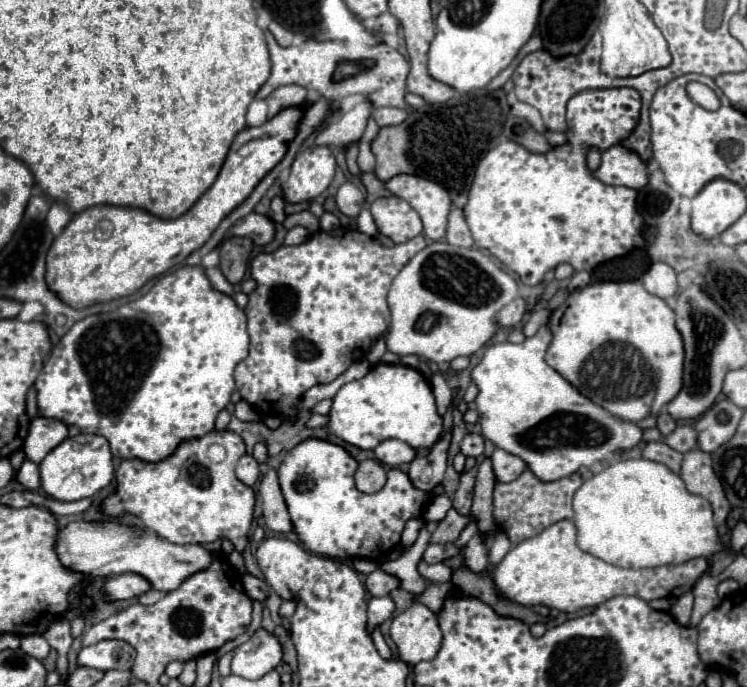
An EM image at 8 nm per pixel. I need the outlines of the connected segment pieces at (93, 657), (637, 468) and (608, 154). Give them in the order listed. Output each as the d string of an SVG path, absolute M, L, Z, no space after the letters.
M109 639L109 641L99 641L95 645L83 647L77 661L83 667L93 667L93 669L101 669L101 671L109 671L109 669L131 669L135 659L135 649L125 643L125 641L117 641L117 639Z
M625 459L625 461L619 461L619 463L615 463L615 465L611 465L611 467L607 467L607 469L605 469L605 471L601 471L601 473L597 473L597 475L593 475L593 477L591 477L591 479L587 479L587 481L585 481L585 483L583 483L583 485L581 485L581 487L579 487L579 489L577 489L577 493L575 493L575 497L573 497L573 509L575 509L575 517L573 517L573 520L567 520L567 521L573 521L573 525L575 525L575 529L577 529L577 545L579 545L579 547L581 547L581 549L583 549L583 551L585 551L585 553L589 553L589 555L595 555L595 557L599 557L599 559L603 559L603 561L605 561L605 563L611 563L611 565L615 565L615 567L633 567L633 569L643 569L643 567L661 567L661 565L679 565L679 563L685 563L685 561L687 561L687 559L695 559L695 557L709 557L709 555L713 555L713 553L719 553L719 551L721 551L721 549L723 549L723 543L721 543L721 539L719 539L719 533L717 533L717 527L715 527L715 521L713 521L713 511L711 511L711 507L709 507L709 503L707 503L707 499L703 499L703 497L699 497L699 495L693 495L693 493L689 493L689 491L687 491L687 489L685 489L685 483L683 483L683 479L681 479L681 477L679 477L679 475L675 475L675 473L673 473L673 471L671 471L671 469L669 469L669 467L663 467L663 463L655 463L655 461L647 461L647 459Z
M613 145L603 151L601 167L593 173L607 185L623 185L631 189L643 189L647 185L647 163L639 155L631 155L627 147Z

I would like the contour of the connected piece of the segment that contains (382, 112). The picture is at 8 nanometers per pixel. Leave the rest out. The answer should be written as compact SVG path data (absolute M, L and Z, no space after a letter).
M379 107L373 109L373 119L377 121L379 127L387 127L387 125L399 125L403 123L407 117L405 109L397 109L397 107Z

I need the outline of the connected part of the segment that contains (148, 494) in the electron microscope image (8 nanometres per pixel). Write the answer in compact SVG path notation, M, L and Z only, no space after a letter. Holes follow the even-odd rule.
M225 429L225 431L211 431L203 437L197 439L185 439L177 445L177 449L157 461L157 463L147 463L141 459L125 459L115 471L117 479L117 489L111 493L111 497L105 497L101 503L101 513L107 517L123 517L123 515L135 515L143 521L143 525L151 531L155 531L159 537L171 541L171 543L211 543L215 539L227 537L237 551L243 551L247 545L247 533L251 527L253 519L253 505L255 505L255 495L253 489L243 485L235 477L235 465L237 461L245 455L245 443L241 435ZM211 443L221 443L227 449L227 457L221 463L211 463L207 457L207 449Z

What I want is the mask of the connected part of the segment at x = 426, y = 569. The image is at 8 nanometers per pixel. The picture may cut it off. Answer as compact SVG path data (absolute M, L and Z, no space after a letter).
M421 561L418 565L418 571L426 581L435 583L449 583L451 581L451 569L444 563L427 564Z

